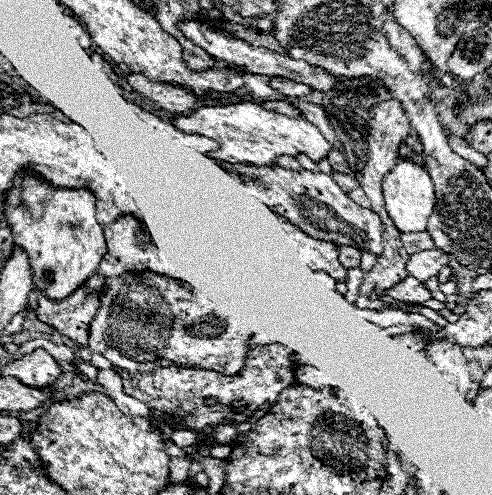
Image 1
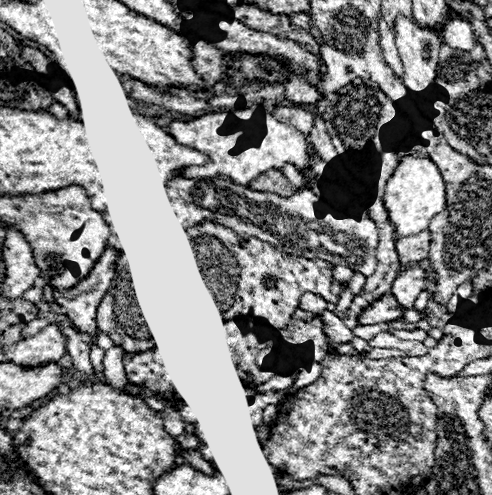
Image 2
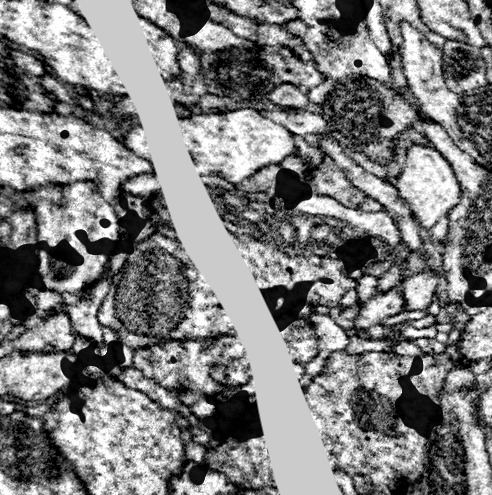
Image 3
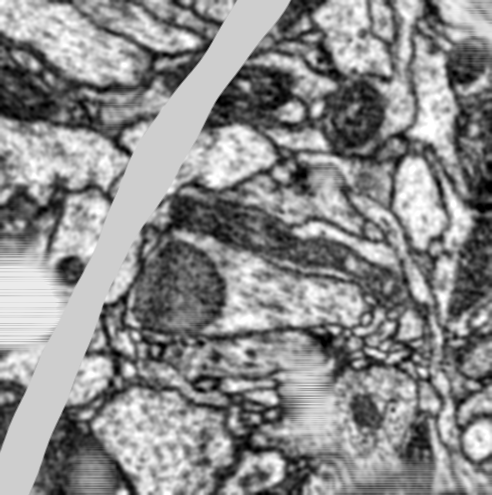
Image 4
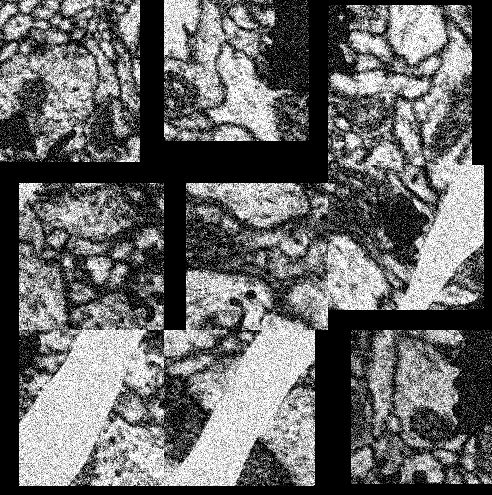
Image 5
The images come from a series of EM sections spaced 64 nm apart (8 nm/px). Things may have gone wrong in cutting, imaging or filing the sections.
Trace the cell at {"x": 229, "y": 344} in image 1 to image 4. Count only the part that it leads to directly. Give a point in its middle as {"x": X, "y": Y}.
{"x": 188, "y": 284}

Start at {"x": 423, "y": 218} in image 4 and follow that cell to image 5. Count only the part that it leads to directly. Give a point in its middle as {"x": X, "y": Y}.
{"x": 418, "y": 27}

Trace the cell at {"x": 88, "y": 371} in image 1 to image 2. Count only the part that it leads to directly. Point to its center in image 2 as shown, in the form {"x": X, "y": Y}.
{"x": 97, "y": 357}

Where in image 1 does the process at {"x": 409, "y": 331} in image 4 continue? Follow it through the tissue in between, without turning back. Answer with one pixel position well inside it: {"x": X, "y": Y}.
{"x": 424, "y": 266}

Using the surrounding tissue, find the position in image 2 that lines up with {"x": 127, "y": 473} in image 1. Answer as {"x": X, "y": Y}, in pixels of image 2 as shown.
{"x": 117, "y": 463}

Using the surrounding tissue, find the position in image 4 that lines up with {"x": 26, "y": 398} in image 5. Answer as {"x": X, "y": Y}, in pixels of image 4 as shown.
{"x": 212, "y": 263}

